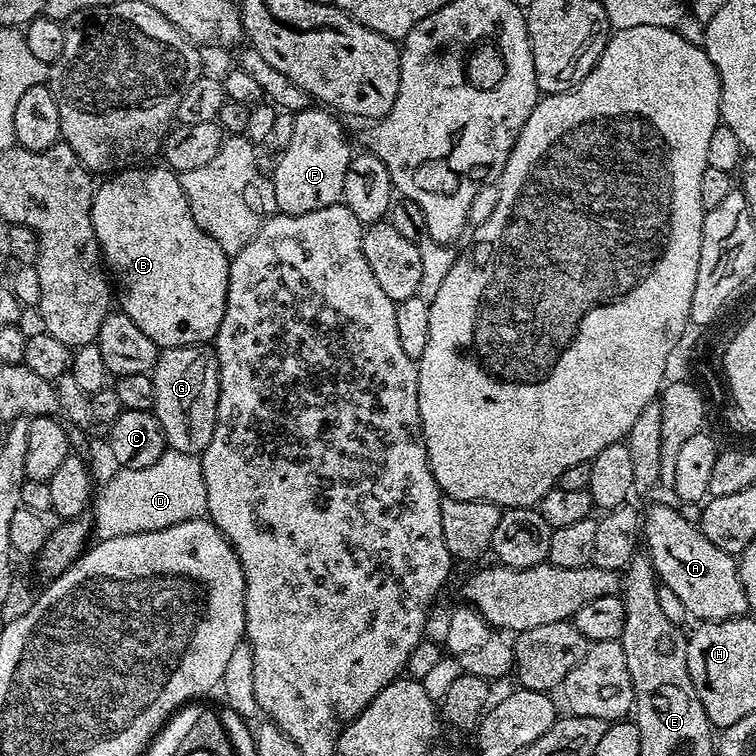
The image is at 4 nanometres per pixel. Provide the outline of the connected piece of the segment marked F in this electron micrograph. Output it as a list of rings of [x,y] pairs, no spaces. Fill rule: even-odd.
[[[309,106],[295,113],[291,120],[292,129],[288,132],[288,145],[285,146],[276,169],[270,172],[276,199],[276,212],[310,214],[310,210],[322,210],[331,204],[341,203],[342,182],[346,182],[346,166],[350,166],[354,155],[354,148],[348,145],[348,136],[340,125],[341,117],[323,106]]]

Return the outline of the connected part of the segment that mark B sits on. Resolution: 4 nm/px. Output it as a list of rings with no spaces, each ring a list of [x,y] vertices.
[[[133,166],[124,169],[123,172],[111,173],[107,178],[101,179],[104,180],[101,184],[99,181],[98,187],[92,193],[92,225],[94,226],[94,234],[100,243],[103,263],[114,281],[119,307],[128,315],[130,322],[134,322],[134,326],[138,326],[138,330],[142,330],[142,334],[146,334],[146,338],[155,342],[157,348],[163,350],[165,348],[181,348],[191,344],[208,344],[215,341],[218,326],[222,326],[222,314],[226,310],[226,294],[228,293],[230,257],[225,254],[218,241],[210,238],[210,234],[206,234],[206,230],[202,230],[202,226],[198,226],[198,222],[194,222],[194,214],[190,214],[190,202],[180,185],[180,176],[167,166],[148,167],[152,166]]]

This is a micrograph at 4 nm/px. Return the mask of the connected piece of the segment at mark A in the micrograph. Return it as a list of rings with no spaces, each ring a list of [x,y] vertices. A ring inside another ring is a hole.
[[[656,504],[646,512],[642,520],[642,542],[648,546],[646,555],[652,559],[659,583],[678,594],[689,617],[697,616],[697,621],[707,622],[749,615],[737,557],[714,546],[714,542],[702,534],[699,524],[686,522],[679,507]]]

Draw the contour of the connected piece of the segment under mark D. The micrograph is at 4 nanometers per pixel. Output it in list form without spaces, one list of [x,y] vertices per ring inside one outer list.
[[[165,450],[162,458],[152,466],[145,466],[143,470],[130,470],[121,467],[104,484],[104,489],[97,491],[94,496],[94,536],[97,541],[118,538],[126,534],[142,534],[154,530],[166,530],[166,526],[174,526],[178,522],[201,519],[207,513],[206,506],[206,478],[202,478],[202,466],[199,456],[182,454]]]

